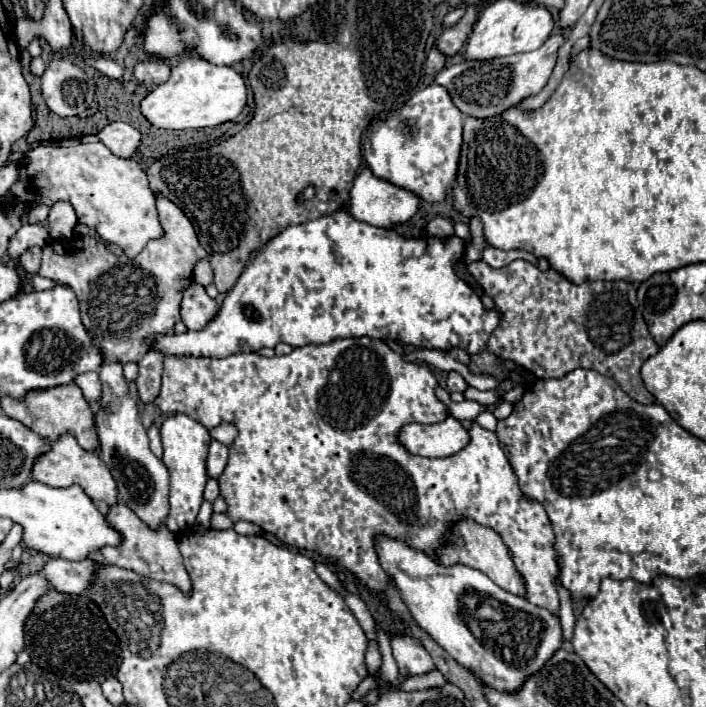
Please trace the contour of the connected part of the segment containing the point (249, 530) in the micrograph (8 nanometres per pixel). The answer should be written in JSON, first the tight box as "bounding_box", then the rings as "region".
{"bounding_box":[234,521,262,535],"region":[[[238,521],[238,523],[234,525],[234,531],[240,533],[240,535],[260,535],[260,533],[262,533],[262,529],[260,529],[258,525],[248,523],[248,521]]]}

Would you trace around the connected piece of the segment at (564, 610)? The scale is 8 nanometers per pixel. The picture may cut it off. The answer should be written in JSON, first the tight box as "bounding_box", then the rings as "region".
{"bounding_box":[558,589,574,641],"region":[[[558,589],[560,595],[560,625],[562,625],[562,639],[570,641],[572,633],[574,633],[574,613],[572,613],[572,603],[570,603],[570,595],[566,589]]]}

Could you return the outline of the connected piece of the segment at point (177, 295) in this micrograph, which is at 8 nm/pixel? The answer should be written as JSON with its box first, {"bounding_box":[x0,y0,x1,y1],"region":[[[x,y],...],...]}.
{"bounding_box":[38,193,208,363],"region":[[[158,193],[156,209],[160,215],[160,225],[164,229],[164,235],[156,241],[150,241],[134,259],[116,257],[114,253],[108,251],[108,247],[100,239],[88,235],[78,235],[70,241],[50,241],[42,249],[42,267],[38,275],[52,279],[56,285],[68,285],[76,293],[80,301],[80,315],[84,327],[88,329],[90,337],[96,337],[96,345],[100,347],[104,361],[114,359],[112,353],[126,353],[126,363],[130,361],[138,363],[152,347],[152,337],[172,335],[176,321],[180,321],[182,291],[189,286],[196,263],[208,257],[200,247],[192,223],[178,205],[174,205],[172,201],[168,201],[168,197]]]}

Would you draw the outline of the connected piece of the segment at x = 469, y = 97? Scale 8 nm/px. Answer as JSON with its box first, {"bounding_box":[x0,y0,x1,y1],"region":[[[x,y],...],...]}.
{"bounding_box":[434,33,564,119],"region":[[[554,33],[536,51],[516,53],[516,55],[488,59],[488,61],[460,61],[458,65],[454,63],[450,67],[444,67],[434,77],[434,81],[438,85],[446,87],[454,105],[462,113],[472,115],[472,117],[480,117],[480,119],[490,117],[490,115],[498,115],[504,109],[518,105],[522,99],[538,95],[544,89],[544,85],[548,83],[552,69],[556,65],[556,53],[562,43],[564,43],[564,35]]]}

